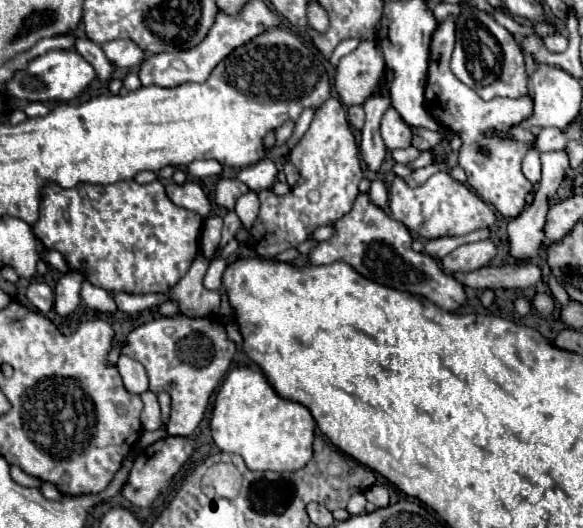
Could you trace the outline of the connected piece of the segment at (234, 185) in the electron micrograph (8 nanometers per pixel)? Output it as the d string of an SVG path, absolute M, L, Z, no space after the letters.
M220 178L218 184L216 184L216 206L220 208L226 208L226 210L232 210L236 200L248 192L248 186L238 182L238 180L232 180L232 178Z

